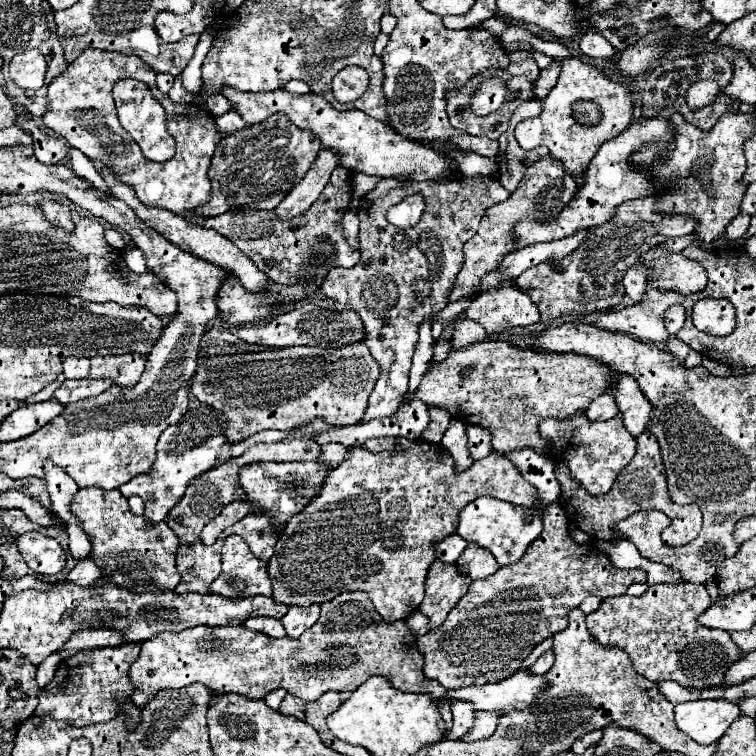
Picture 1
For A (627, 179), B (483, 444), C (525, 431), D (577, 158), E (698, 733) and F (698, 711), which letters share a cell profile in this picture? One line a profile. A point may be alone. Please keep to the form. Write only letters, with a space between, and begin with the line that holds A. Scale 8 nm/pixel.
A
B
C
D
E F

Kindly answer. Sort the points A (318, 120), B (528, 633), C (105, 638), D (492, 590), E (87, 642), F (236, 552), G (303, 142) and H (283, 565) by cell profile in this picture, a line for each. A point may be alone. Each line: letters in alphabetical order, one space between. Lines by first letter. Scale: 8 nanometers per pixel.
A
B D
C E
F
G
H

